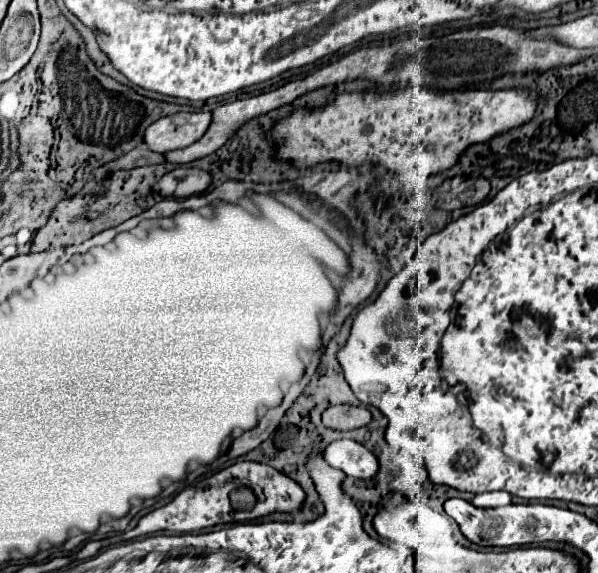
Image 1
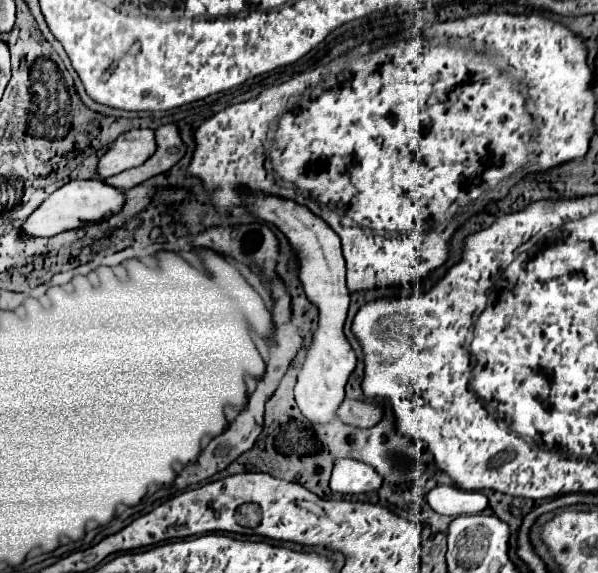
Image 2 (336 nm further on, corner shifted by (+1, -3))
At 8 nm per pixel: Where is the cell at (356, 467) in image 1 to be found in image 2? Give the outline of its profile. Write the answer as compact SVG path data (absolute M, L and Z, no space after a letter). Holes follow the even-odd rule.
M353 458L335 460L331 474L331 490L339 494L361 494L379 490L383 478L375 468Z

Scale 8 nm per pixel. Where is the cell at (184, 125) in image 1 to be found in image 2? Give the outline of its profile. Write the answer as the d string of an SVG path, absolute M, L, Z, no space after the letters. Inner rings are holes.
M129 130L119 136L99 160L99 178L105 180L123 170L141 166L155 154L155 130Z

